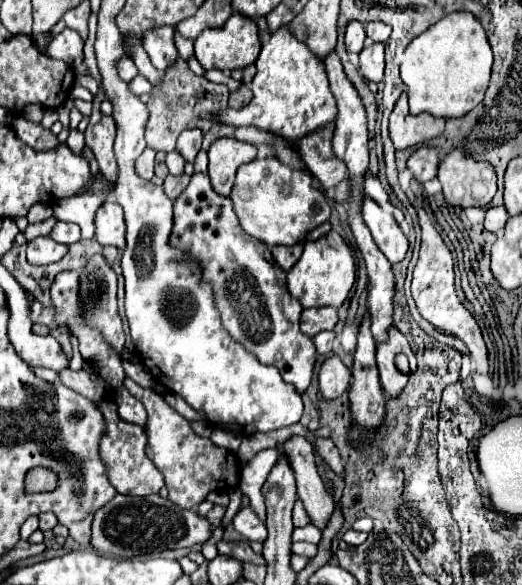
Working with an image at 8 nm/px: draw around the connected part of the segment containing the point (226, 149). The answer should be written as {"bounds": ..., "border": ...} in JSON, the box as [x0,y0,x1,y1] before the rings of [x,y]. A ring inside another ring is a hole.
{"bounds":[208,137,256,195],"border":[[[224,137],[210,145],[208,159],[210,159],[208,175],[210,175],[212,187],[220,195],[230,195],[238,167],[242,163],[256,159],[256,147],[232,137]]]}

